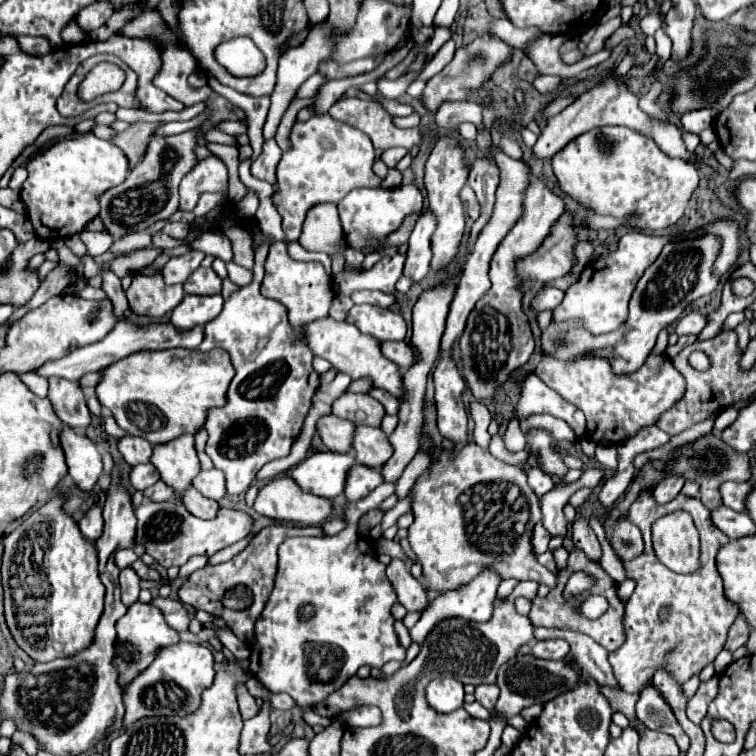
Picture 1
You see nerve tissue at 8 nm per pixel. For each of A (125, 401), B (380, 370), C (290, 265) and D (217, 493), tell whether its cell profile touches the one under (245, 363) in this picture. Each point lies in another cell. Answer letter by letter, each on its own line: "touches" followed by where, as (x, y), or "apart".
A: touches (229, 383)
B: touches (306, 345)
C: touches (273, 298)
D: touches (224, 477)

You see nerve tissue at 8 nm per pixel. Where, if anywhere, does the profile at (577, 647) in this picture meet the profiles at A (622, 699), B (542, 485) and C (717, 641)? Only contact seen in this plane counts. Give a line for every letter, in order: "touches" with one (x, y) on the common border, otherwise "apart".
A: touches (609, 685)
B: apart
C: touches (612, 670)

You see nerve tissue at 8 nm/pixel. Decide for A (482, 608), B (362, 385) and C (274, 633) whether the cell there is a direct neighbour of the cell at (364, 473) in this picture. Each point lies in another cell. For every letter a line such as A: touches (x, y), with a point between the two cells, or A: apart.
A: apart
B: apart
C: touches (368, 494)

